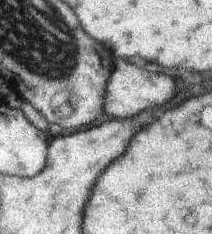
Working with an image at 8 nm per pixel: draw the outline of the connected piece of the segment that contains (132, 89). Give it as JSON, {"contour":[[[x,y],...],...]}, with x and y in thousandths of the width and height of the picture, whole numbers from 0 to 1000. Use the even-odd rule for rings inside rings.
{"contour":[[[542,239],[533,303],[495,363],[486,479],[547,509],[741,487],[825,402],[821,338],[764,312],[717,312]]]}

